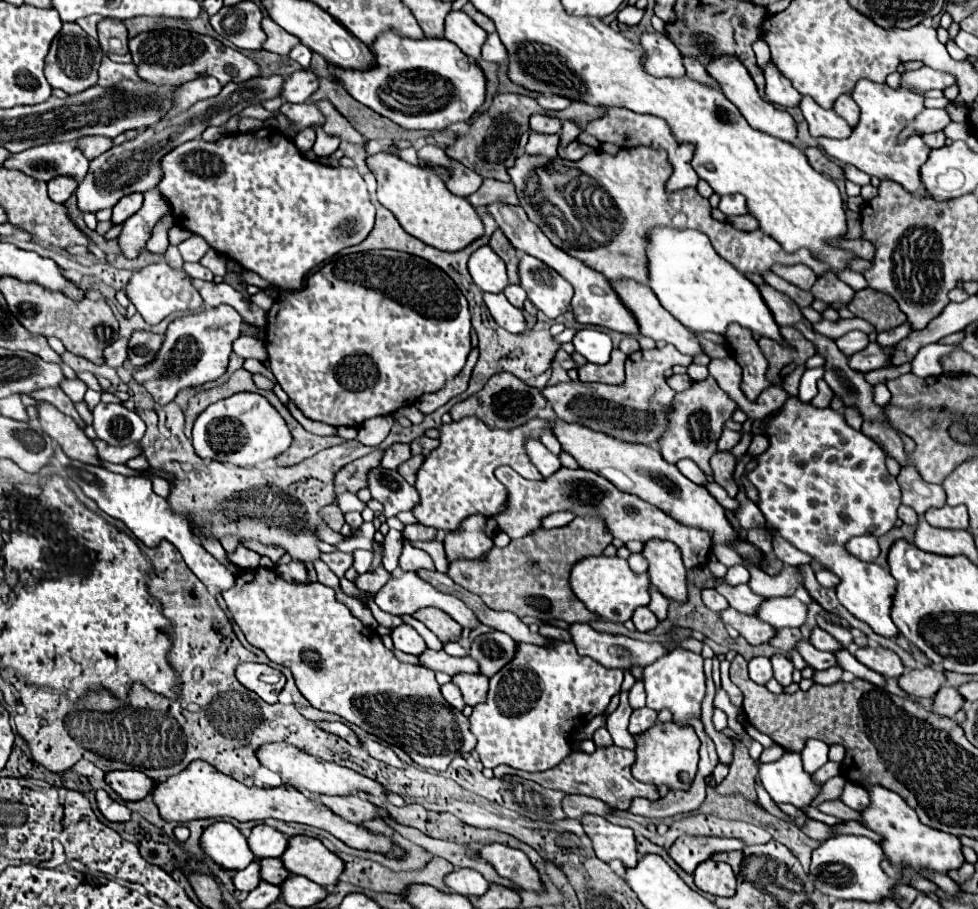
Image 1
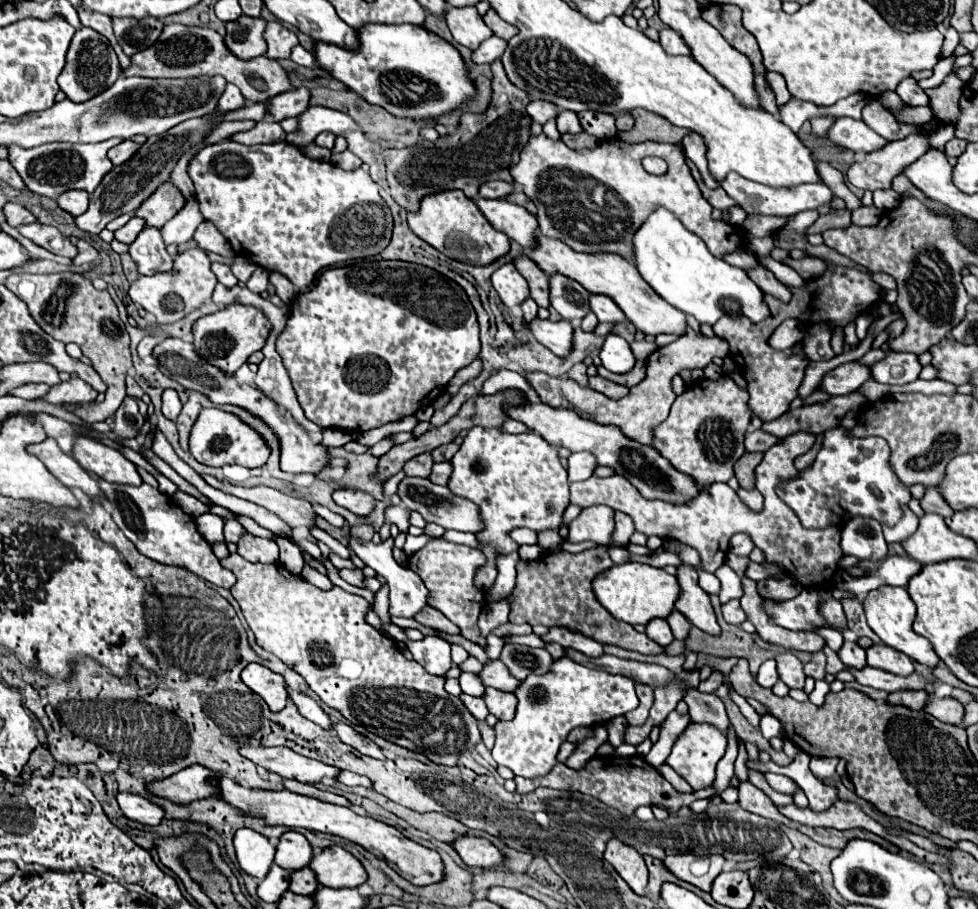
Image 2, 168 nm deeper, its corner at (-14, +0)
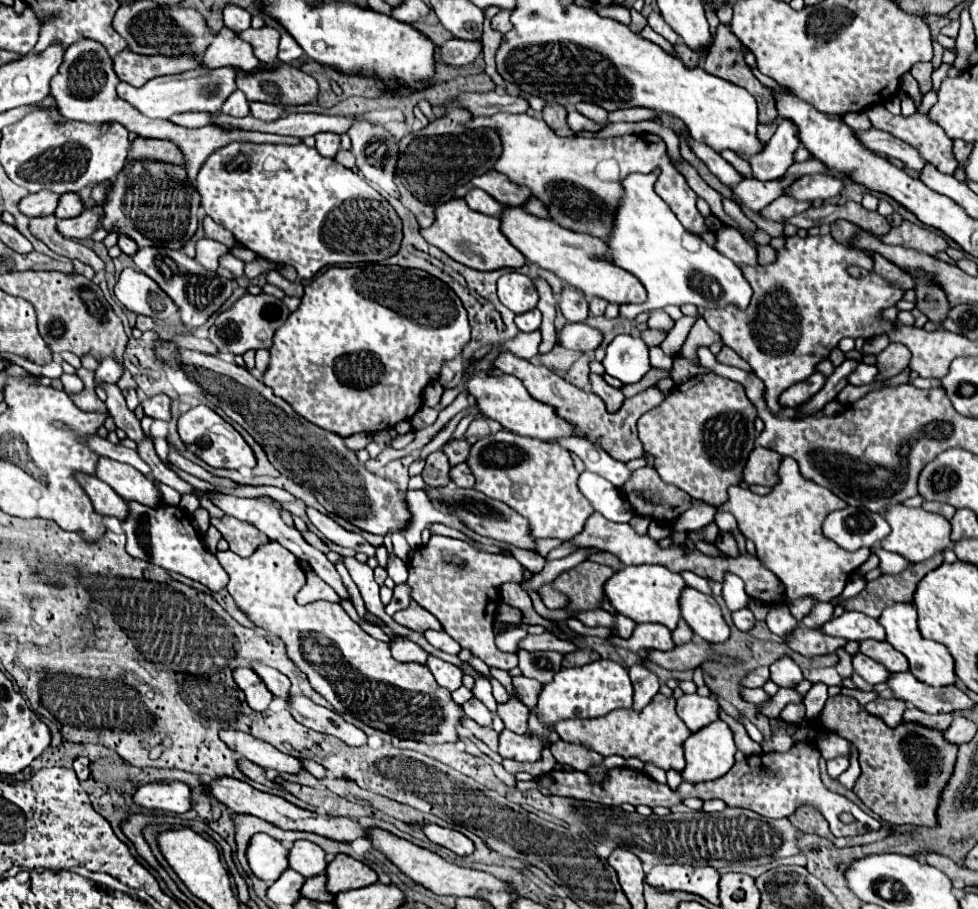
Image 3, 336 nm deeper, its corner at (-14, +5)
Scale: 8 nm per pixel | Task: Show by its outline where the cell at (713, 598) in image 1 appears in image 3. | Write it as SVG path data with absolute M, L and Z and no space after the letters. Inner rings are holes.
M741 609L741 611L733 613L733 623L735 623L735 627L739 631L751 631L757 621L755 621L755 617L753 617L753 613L749 609Z

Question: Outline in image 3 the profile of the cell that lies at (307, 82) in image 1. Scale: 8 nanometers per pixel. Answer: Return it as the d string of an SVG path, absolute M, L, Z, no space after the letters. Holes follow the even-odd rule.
M249 103L249 109L251 109L251 115L261 121L275 121L281 117L281 109L269 103Z

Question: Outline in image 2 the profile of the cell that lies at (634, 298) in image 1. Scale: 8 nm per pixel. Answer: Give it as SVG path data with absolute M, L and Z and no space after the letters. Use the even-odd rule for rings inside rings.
M537 236L537 248L529 252L529 258L533 258L539 268L547 274L561 272L579 284L583 284L591 294L607 294L611 296L619 308L627 314L627 320L633 322L643 334L677 334L683 336L687 330L687 316L667 304L655 290L641 278L639 270L635 268L633 262L623 260L621 256L611 256L611 254L585 254L585 252L575 252L567 244L559 244L559 240L551 240L545 236Z

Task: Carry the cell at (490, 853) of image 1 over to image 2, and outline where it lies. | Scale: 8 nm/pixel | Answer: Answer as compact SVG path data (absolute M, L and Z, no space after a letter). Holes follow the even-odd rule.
M459 838L459 840L455 840L453 848L459 852L461 860L467 866L497 868L503 862L507 862L507 856L487 838Z

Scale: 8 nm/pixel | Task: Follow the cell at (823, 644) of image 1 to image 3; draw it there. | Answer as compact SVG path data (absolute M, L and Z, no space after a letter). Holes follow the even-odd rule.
M859 653L853 657L853 669L855 669L855 673L859 673L867 683L873 683L873 685L885 683L885 681L891 677L891 673L889 673L883 665L879 665L879 663L875 663L873 659L867 659L865 655L859 655Z

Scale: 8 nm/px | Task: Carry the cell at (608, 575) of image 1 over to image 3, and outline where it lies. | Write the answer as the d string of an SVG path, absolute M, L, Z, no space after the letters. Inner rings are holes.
M635 565L617 571L607 583L605 593L619 615L625 615L637 623L661 623L673 631L681 619L679 599L687 587L679 573L671 573L663 565Z

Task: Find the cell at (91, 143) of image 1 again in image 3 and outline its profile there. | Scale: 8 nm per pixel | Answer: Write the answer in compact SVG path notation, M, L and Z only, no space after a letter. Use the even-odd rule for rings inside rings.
M135 139L129 151L131 159L163 159L167 163L185 163L181 149L167 139Z

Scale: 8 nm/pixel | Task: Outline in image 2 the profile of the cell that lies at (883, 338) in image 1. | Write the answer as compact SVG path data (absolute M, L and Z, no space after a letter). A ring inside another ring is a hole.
M871 348L859 362L861 364L867 364L867 366L871 366L871 364L875 364L875 362L879 362L879 360L883 360L887 354L889 354L891 350L889 348Z

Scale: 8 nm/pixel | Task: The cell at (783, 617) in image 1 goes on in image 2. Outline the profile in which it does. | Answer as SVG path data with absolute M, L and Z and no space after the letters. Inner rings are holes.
M819 626L819 628L815 628L813 632L817 632L817 634L827 642L827 646L831 646L831 650L835 650L835 652L837 652L837 648L843 644L843 636L841 636L837 630L833 630L833 628Z

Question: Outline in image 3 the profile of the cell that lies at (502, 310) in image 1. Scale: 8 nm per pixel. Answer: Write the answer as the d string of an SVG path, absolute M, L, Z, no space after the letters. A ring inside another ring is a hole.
M567 323L559 333L559 343L573 351L595 351L603 341L603 333L585 323Z

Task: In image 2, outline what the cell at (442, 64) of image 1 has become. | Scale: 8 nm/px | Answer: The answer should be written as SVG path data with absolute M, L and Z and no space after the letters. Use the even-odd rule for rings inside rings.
M371 24L359 30L357 52L317 42L315 56L333 78L341 80L369 104L377 104L399 118L437 120L477 96L477 86L459 50L423 26Z

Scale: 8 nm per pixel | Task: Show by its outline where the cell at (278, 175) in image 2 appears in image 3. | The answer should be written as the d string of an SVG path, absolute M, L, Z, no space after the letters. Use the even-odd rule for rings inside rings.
M229 143L211 153L195 179L205 213L229 229L235 239L255 255L295 267L301 279L311 279L329 265L343 263L379 263L395 255L403 239L403 223L397 211L363 177L337 165L335 159L323 159L315 147L299 145L255 145Z

